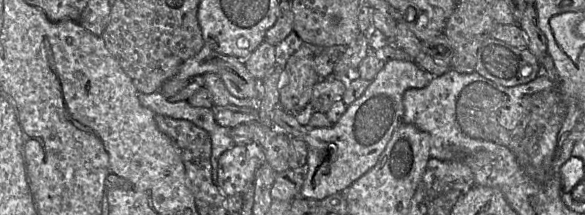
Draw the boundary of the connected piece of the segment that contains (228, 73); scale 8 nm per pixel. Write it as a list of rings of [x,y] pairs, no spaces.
[[[207,43],[194,57],[186,60],[179,68],[178,73],[173,77],[179,80],[186,80],[195,75],[214,73],[224,82],[227,90],[237,98],[258,98],[262,99],[262,84],[255,79],[246,69],[244,59],[221,54],[214,51]]]

